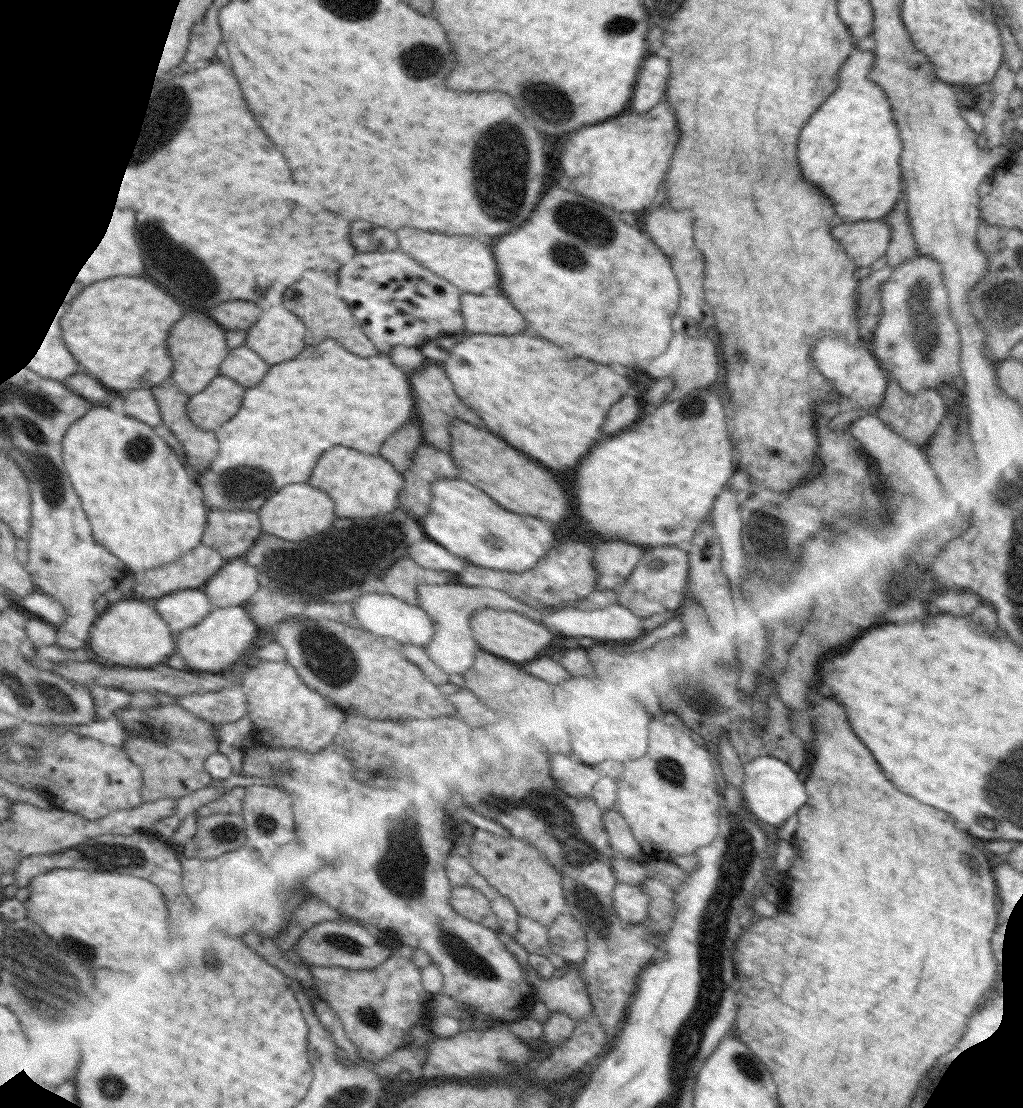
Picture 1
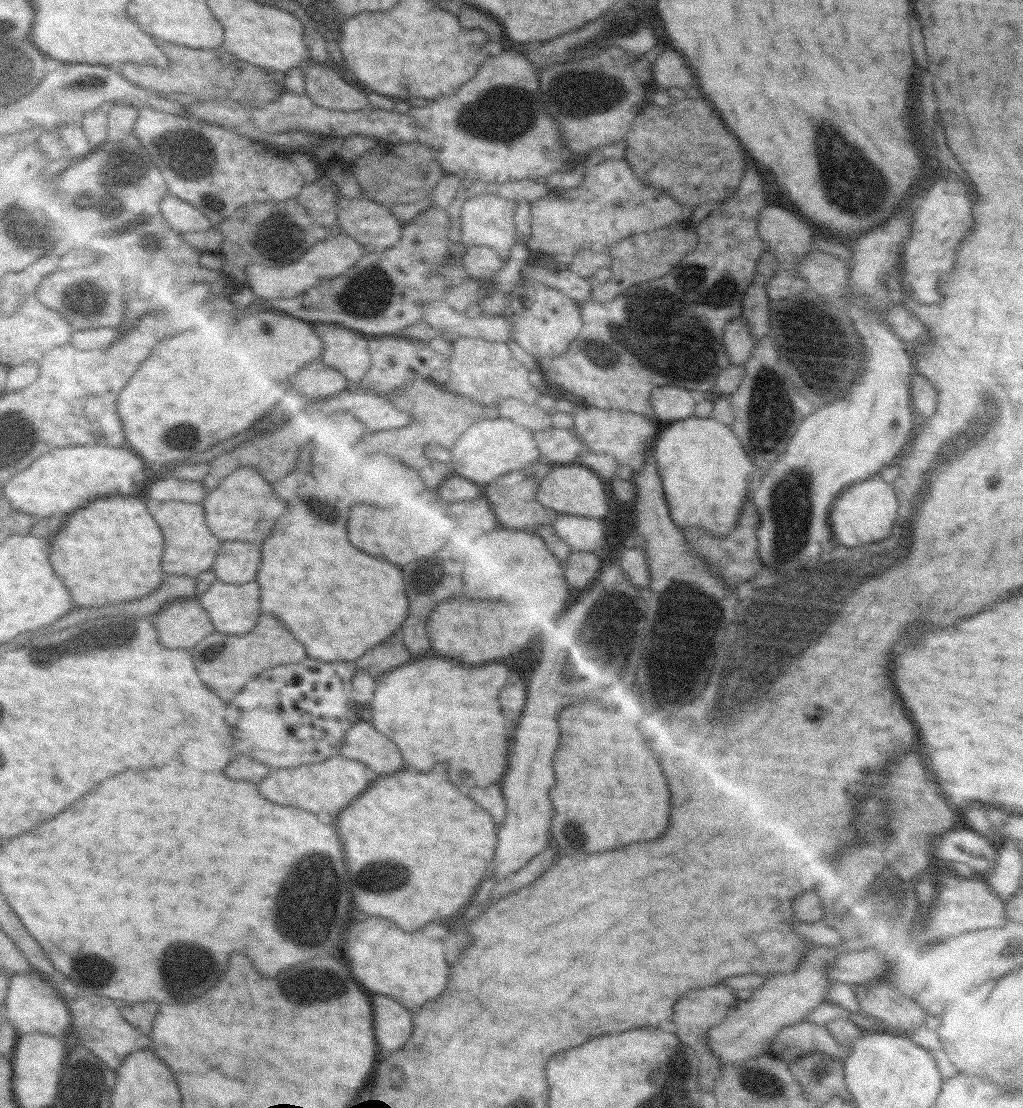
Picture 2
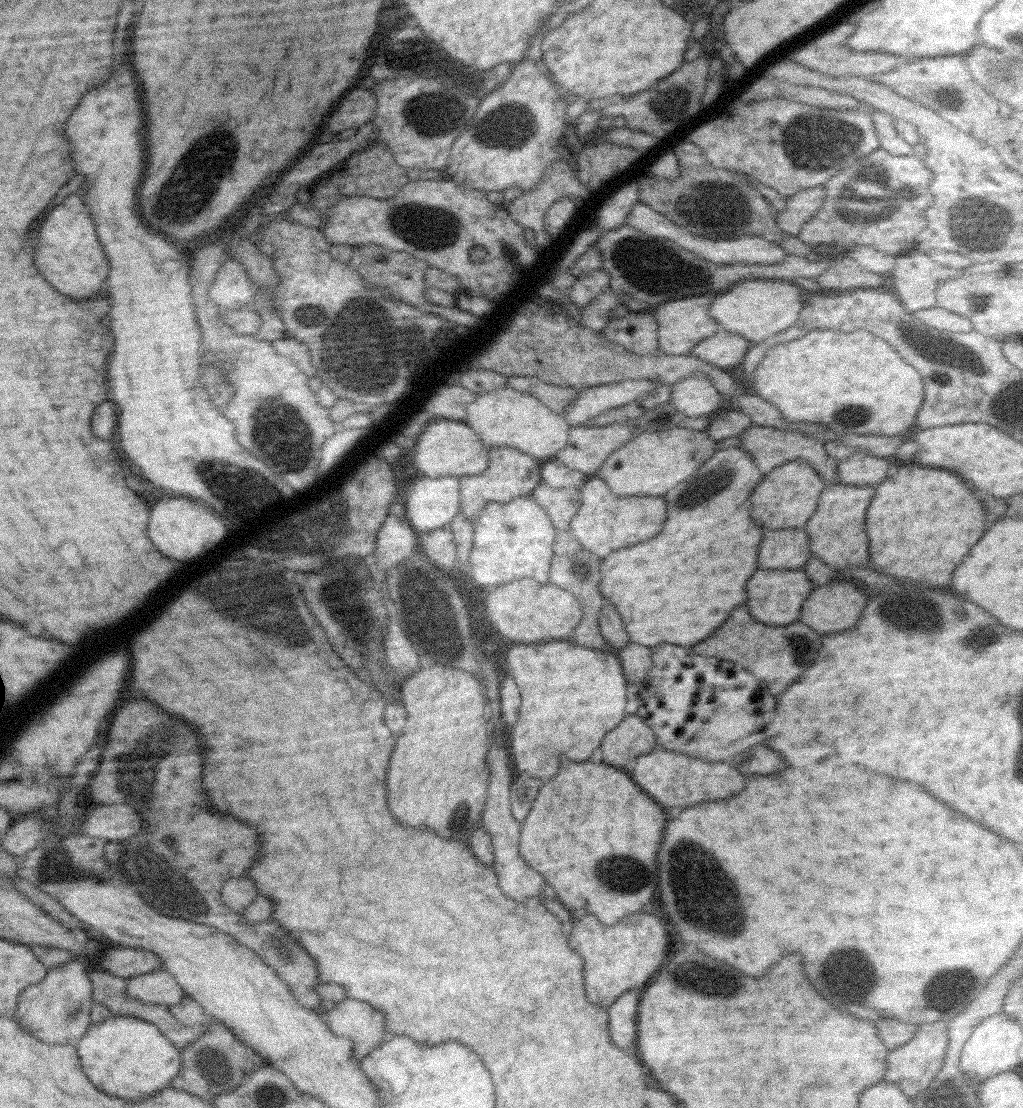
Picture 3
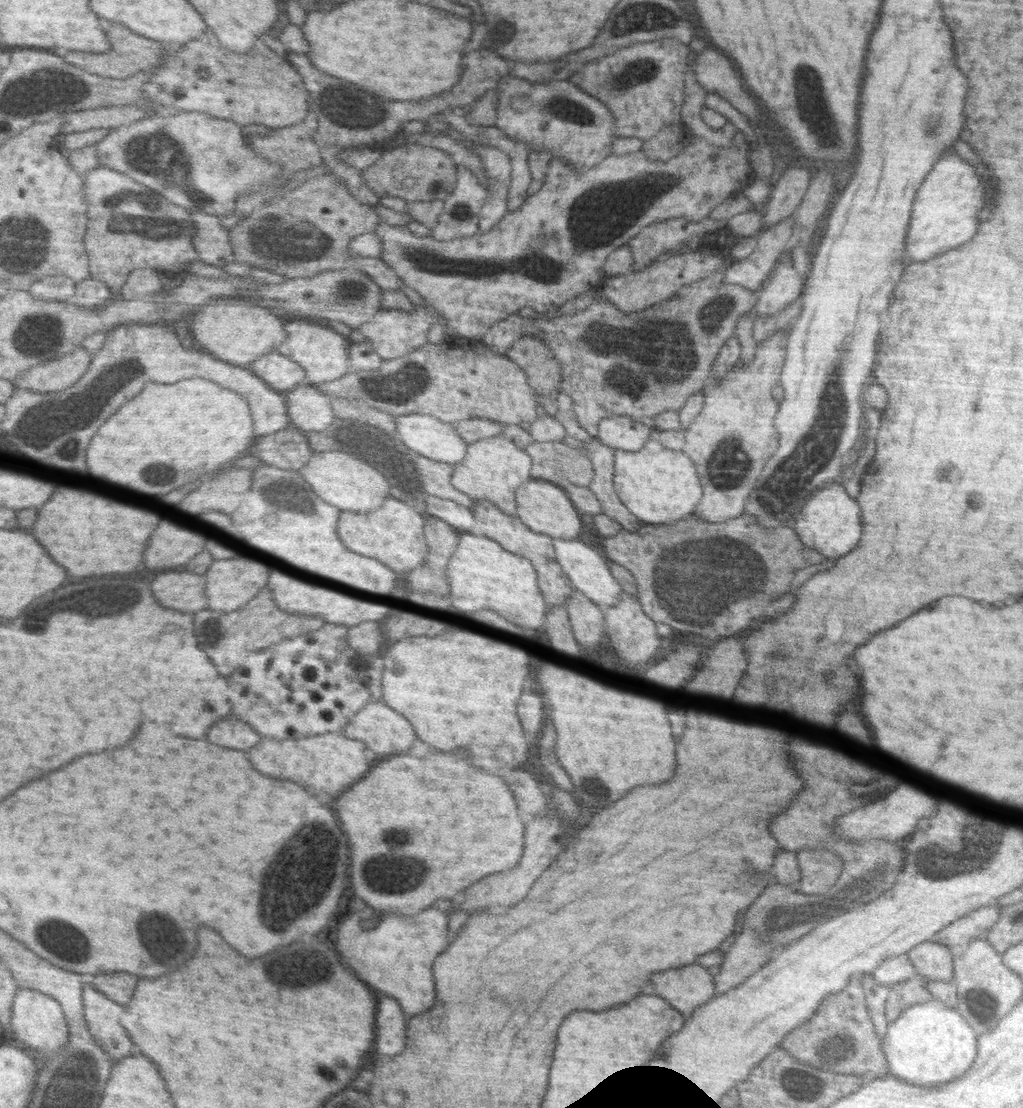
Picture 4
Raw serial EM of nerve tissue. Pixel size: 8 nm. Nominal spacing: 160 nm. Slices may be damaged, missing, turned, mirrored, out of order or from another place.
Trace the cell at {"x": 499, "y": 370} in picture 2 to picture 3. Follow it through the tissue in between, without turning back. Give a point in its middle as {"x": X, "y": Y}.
{"x": 522, "y": 338}

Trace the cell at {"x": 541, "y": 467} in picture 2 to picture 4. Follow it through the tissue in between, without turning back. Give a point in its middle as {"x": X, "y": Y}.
{"x": 508, "y": 532}

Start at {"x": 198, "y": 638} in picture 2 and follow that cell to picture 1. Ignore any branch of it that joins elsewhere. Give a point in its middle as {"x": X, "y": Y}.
{"x": 236, "y": 314}

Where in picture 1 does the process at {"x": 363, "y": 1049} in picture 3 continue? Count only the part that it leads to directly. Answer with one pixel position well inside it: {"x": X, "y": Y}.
{"x": 866, "y": 242}

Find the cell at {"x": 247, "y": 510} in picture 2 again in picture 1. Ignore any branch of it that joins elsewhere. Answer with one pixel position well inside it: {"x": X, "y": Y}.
{"x": 220, "y": 400}

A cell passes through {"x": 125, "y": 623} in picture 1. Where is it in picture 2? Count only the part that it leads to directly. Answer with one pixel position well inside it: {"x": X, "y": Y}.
{"x": 270, "y": 343}

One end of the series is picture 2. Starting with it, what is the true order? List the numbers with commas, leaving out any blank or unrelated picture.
2, 3, 4, 1

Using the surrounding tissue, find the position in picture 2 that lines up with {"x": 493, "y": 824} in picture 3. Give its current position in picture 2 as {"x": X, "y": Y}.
{"x": 529, "y": 829}

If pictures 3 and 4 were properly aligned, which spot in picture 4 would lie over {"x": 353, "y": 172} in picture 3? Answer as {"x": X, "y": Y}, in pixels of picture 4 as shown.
{"x": 690, "y": 139}

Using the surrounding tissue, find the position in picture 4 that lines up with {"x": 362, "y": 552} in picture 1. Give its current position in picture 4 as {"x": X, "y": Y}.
{"x": 408, "y": 478}

